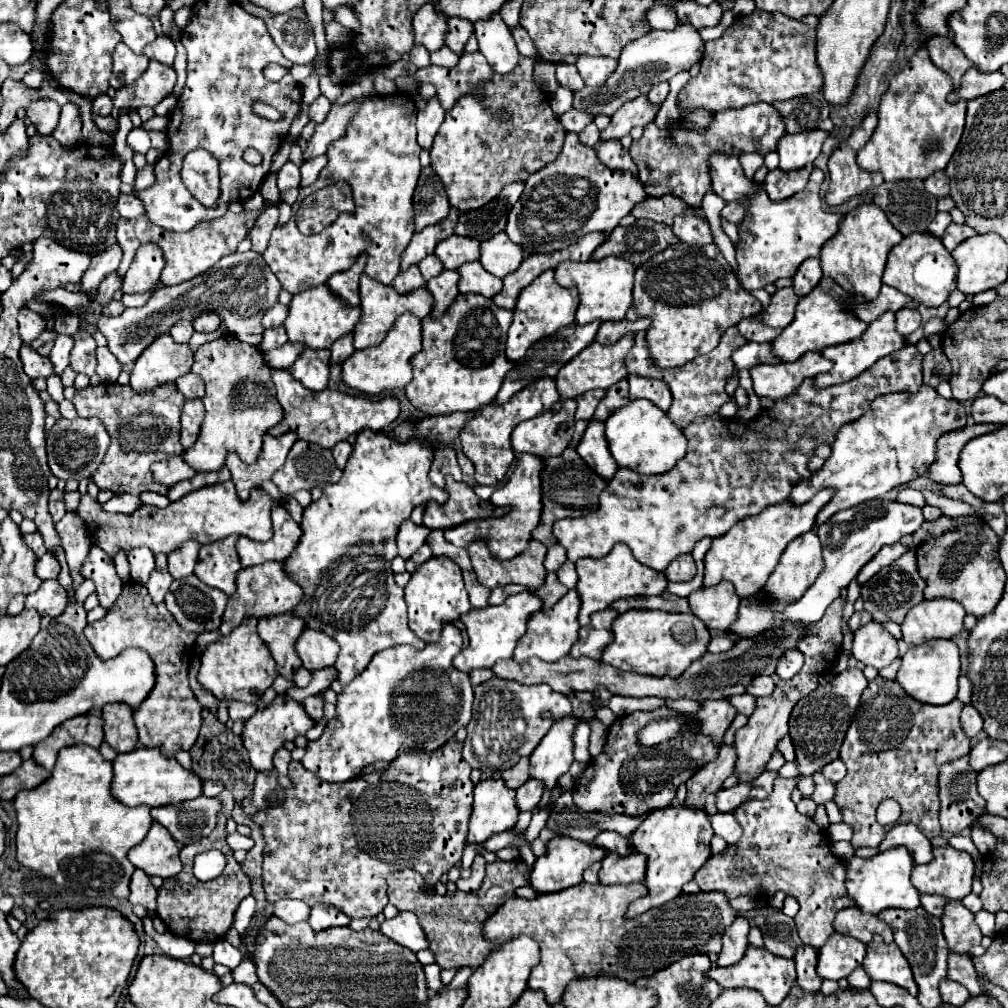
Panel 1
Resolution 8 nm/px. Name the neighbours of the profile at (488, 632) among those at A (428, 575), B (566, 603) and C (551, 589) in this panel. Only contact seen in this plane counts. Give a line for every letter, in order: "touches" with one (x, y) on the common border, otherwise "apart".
A: touches (466, 612)
B: touches (525, 629)
C: touches (539, 598)

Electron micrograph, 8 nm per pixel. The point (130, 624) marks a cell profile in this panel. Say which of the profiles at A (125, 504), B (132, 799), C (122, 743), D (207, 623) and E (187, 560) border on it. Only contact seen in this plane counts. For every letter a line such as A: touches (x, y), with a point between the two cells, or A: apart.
A: apart
B: touches (158, 749)
C: touches (135, 727)
D: touches (176, 620)
E: apart

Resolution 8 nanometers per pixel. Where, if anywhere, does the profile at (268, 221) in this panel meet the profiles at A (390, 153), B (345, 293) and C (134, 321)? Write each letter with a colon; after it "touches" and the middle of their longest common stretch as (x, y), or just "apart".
A: touches (268, 240)
B: apart
C: touches (256, 252)

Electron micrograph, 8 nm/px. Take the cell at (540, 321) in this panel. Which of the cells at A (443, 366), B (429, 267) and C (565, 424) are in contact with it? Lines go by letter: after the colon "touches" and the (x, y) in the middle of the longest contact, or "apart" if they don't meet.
A: touches (506, 339)
B: apart
C: apart

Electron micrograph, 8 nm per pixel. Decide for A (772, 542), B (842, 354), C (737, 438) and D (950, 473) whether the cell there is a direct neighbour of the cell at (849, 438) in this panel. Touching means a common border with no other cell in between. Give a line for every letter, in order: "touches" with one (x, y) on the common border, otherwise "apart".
A: touches (813, 496)
B: apart
C: touches (869, 407)
D: touches (937, 441)

